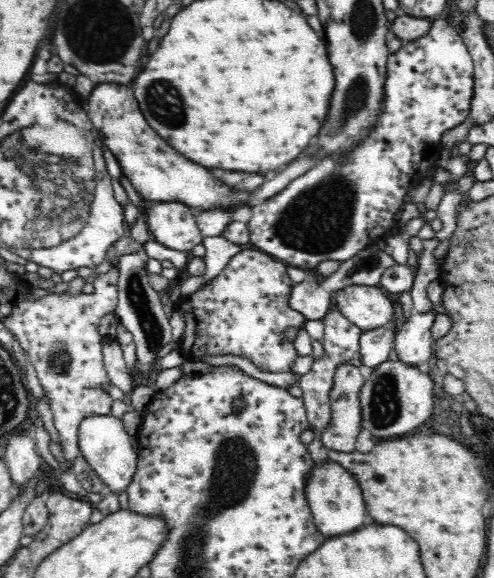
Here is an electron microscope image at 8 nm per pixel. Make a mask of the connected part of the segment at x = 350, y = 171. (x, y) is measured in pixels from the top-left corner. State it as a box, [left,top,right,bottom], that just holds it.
[247,20,474,269]

